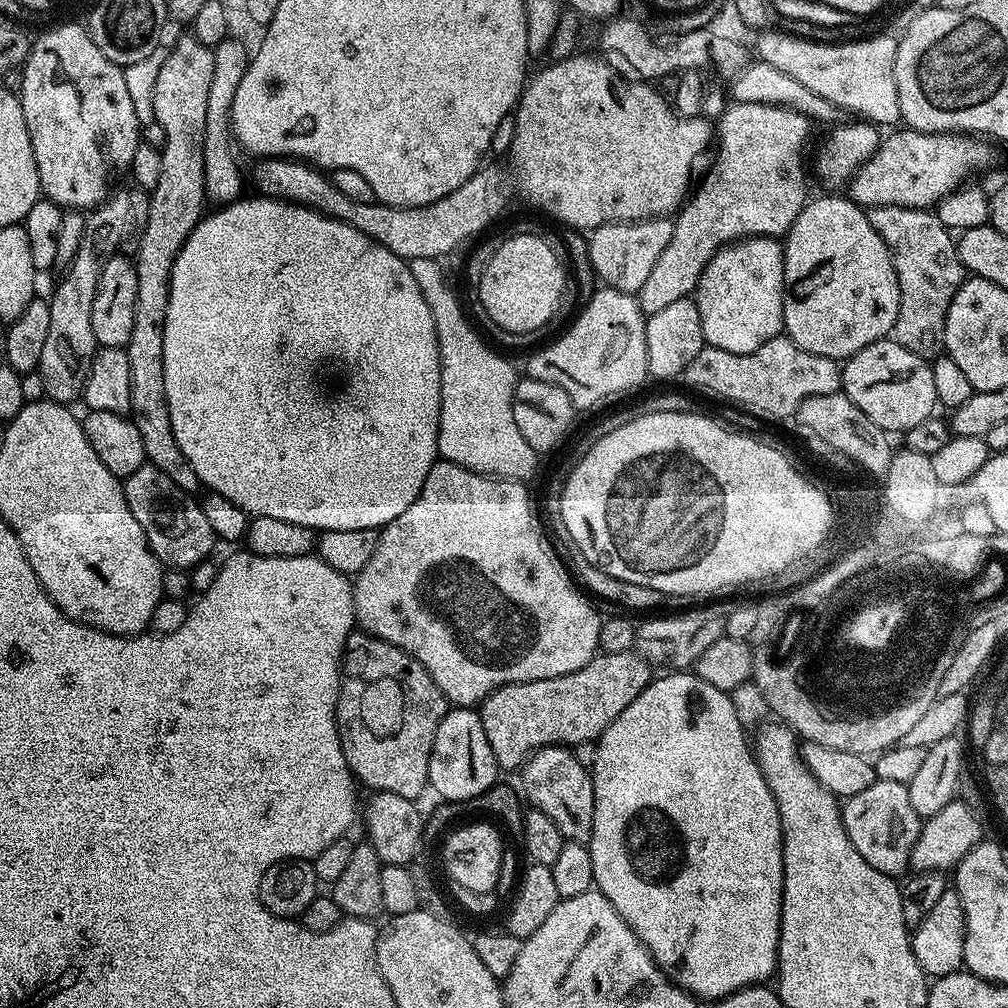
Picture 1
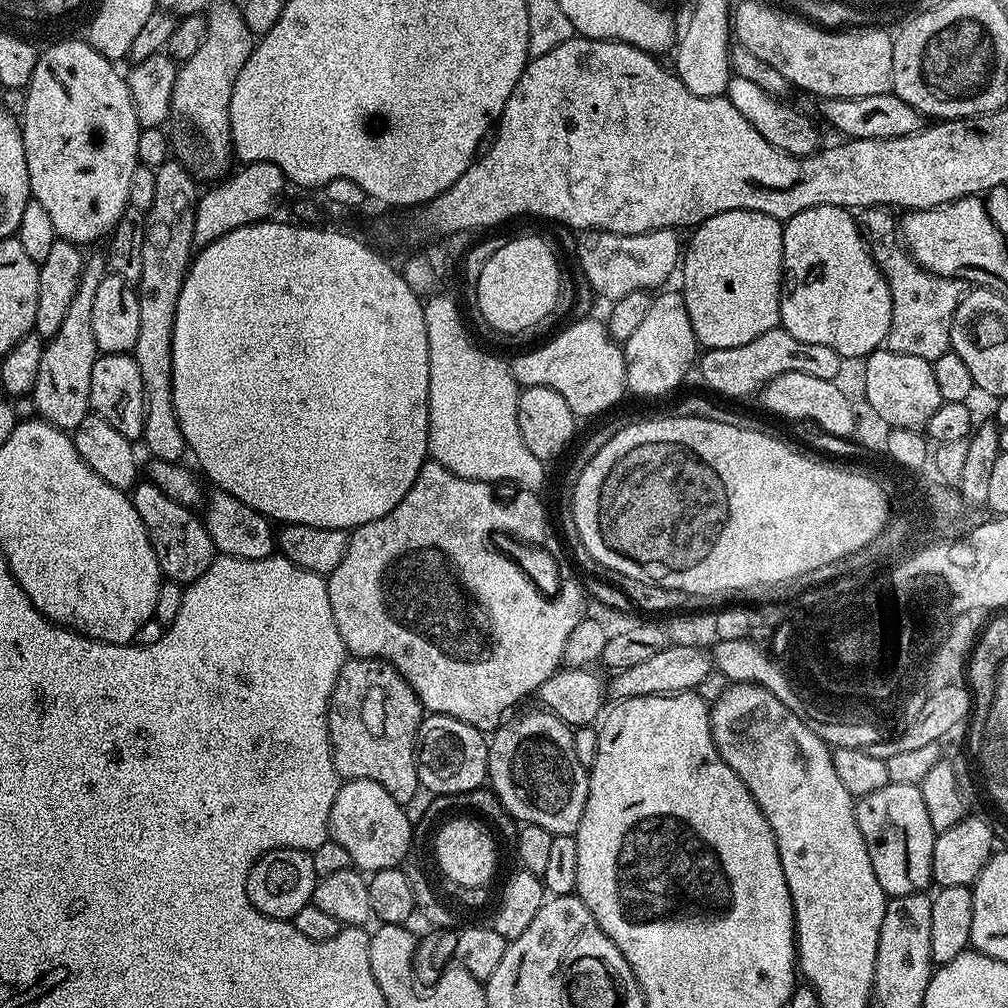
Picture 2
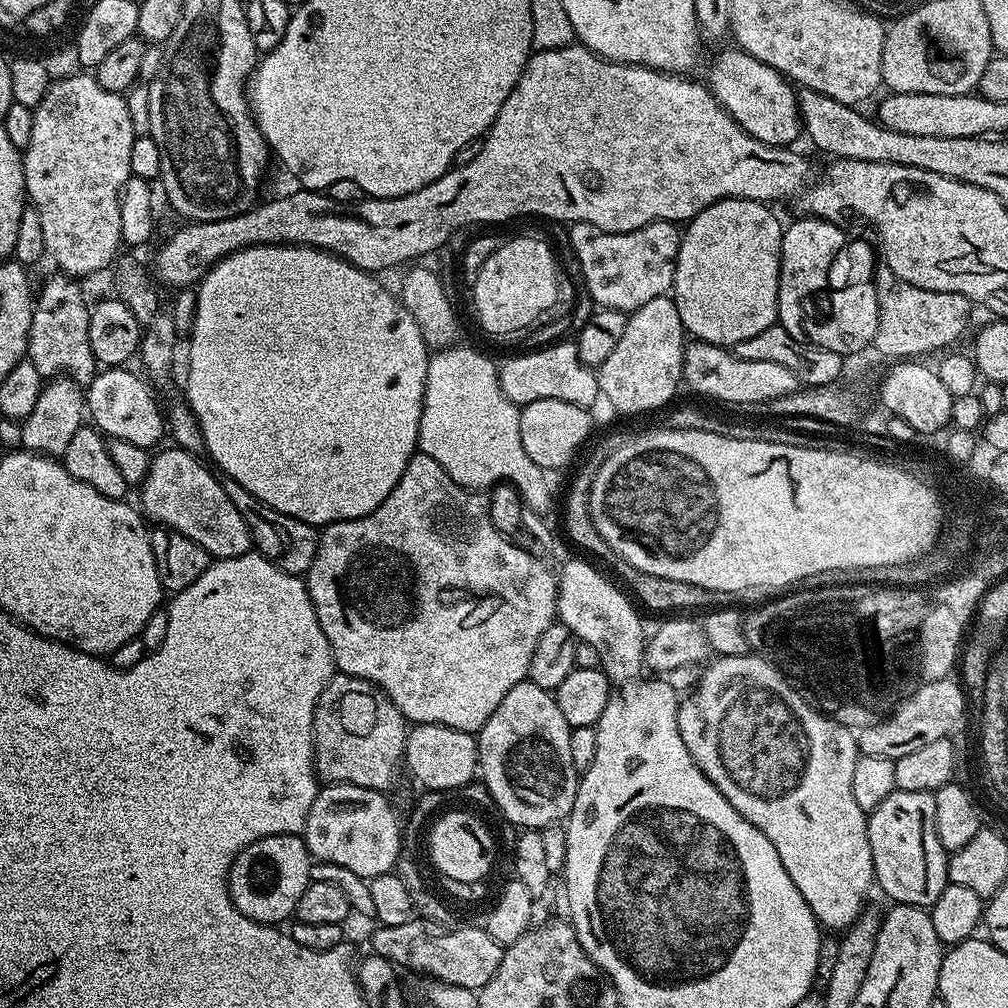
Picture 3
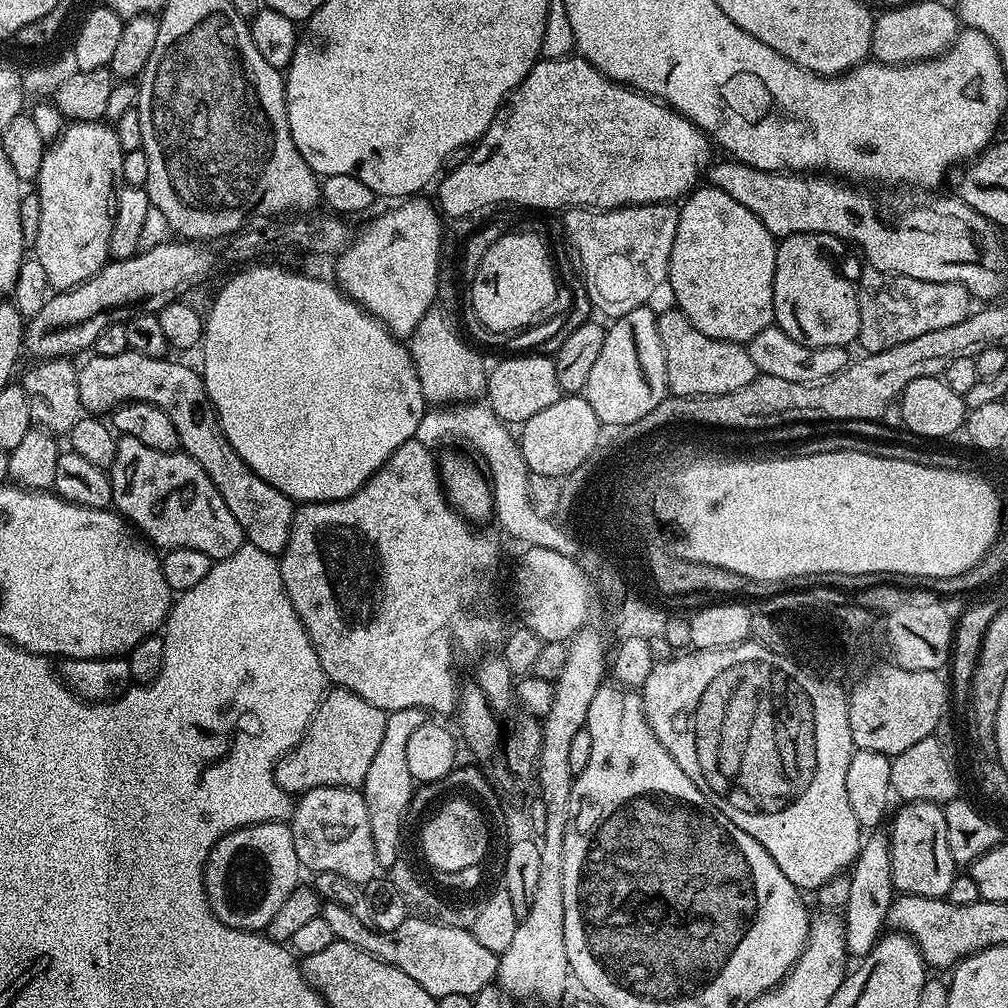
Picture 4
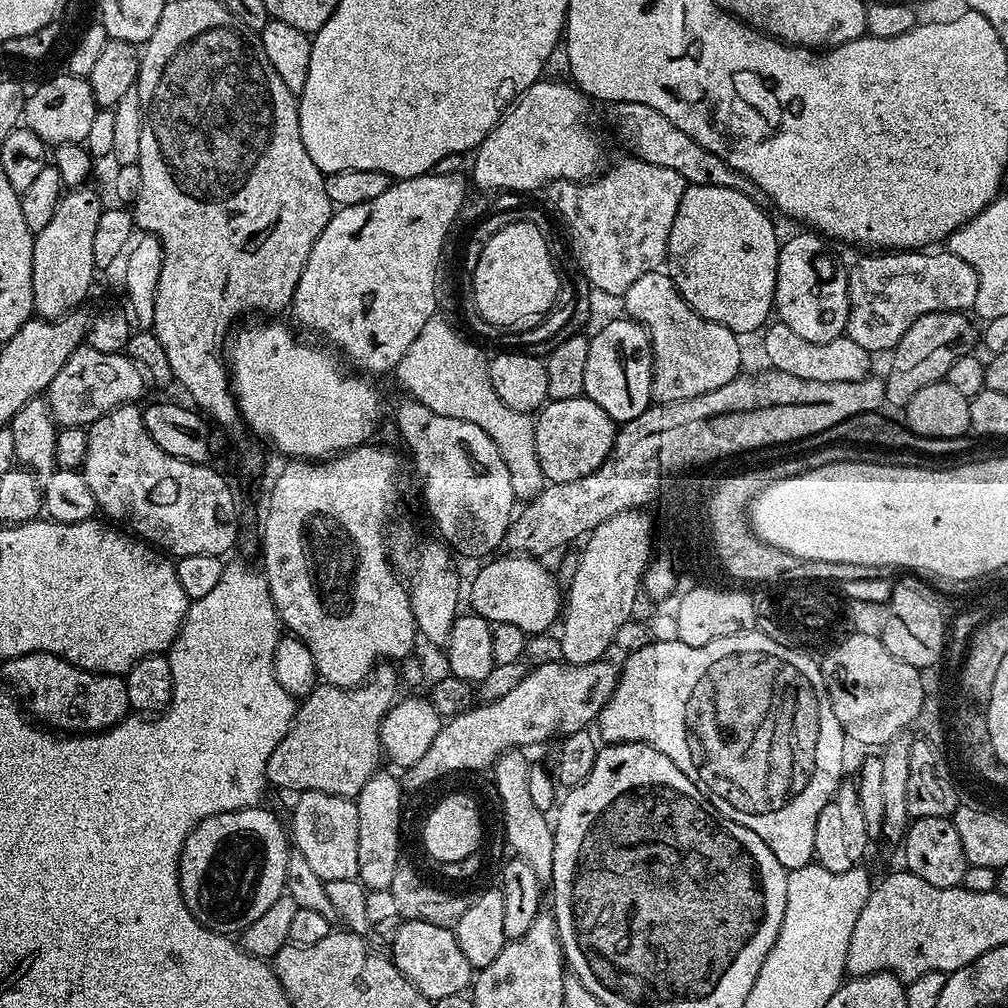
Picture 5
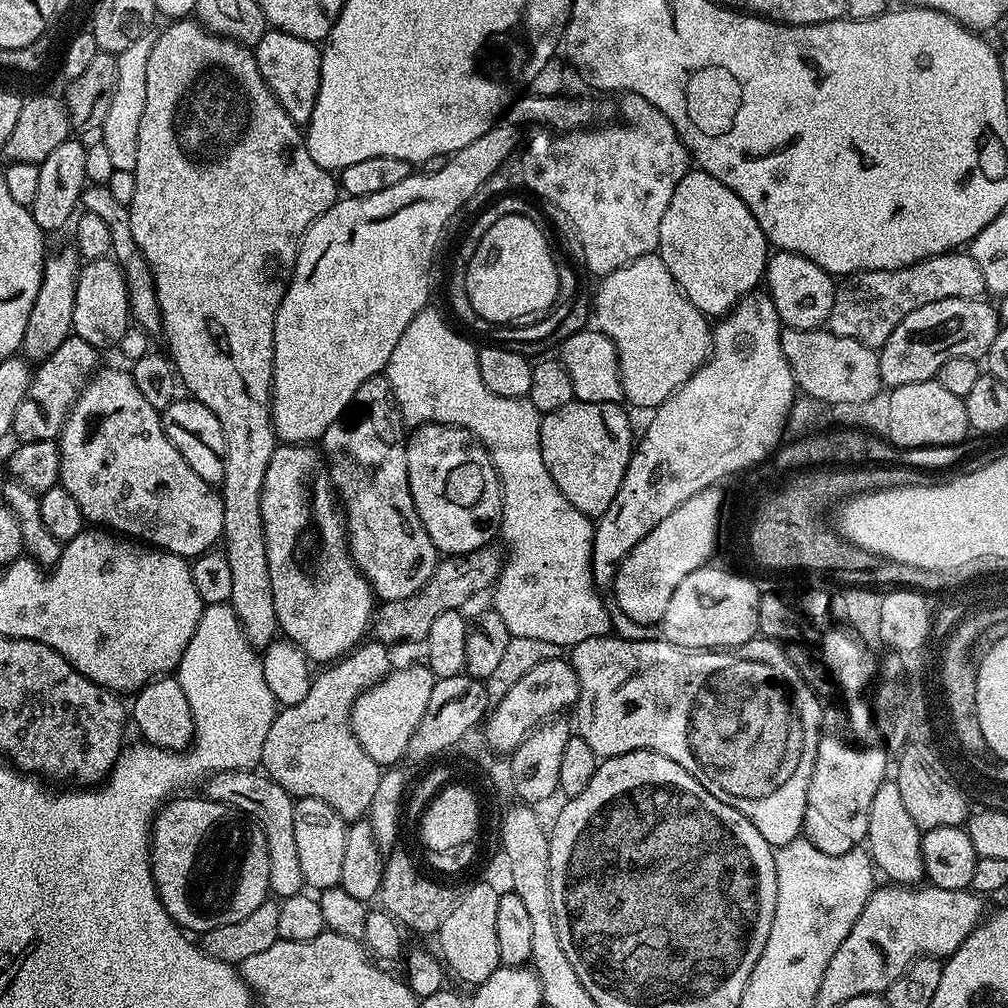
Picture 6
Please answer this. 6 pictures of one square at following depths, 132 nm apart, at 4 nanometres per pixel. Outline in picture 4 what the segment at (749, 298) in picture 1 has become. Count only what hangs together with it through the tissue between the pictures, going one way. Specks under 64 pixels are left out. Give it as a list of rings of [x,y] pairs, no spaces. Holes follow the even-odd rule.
[[[711,186],[697,187],[679,205],[678,211],[680,214],[678,218],[678,234],[674,234],[674,246],[670,250],[670,266],[668,267],[666,281],[667,287],[669,289],[672,287],[672,296],[676,299],[675,307],[683,312],[685,318],[702,334],[706,334],[710,338],[729,340],[731,344],[744,344],[752,340],[754,334],[759,334],[761,330],[773,327],[776,318],[774,314],[774,262],[776,261],[777,237],[772,236],[770,230],[766,230],[766,226],[762,226],[759,218],[754,214],[750,214],[750,210],[746,210],[746,206],[742,206],[742,202],[734,202],[734,198],[730,198],[730,194]]]

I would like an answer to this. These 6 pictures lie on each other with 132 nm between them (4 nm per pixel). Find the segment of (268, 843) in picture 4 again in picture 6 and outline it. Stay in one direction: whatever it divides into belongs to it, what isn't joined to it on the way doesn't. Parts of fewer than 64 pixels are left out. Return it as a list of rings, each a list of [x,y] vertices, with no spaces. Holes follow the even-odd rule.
[[[173,798],[156,813],[150,825],[150,855],[156,893],[170,918],[189,933],[203,934],[218,926],[242,922],[262,902],[269,899],[270,854],[262,830],[249,822],[244,813],[228,804],[207,798]]]

